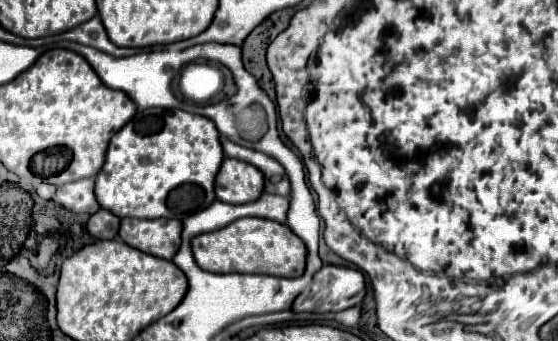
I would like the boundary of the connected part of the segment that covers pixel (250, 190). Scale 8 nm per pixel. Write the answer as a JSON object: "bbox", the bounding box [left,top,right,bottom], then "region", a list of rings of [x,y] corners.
{"bbox":[215,158,265,204],"region":[[[225,158],[215,180],[217,200],[227,204],[247,204],[259,200],[265,188],[263,174],[247,162]]]}

